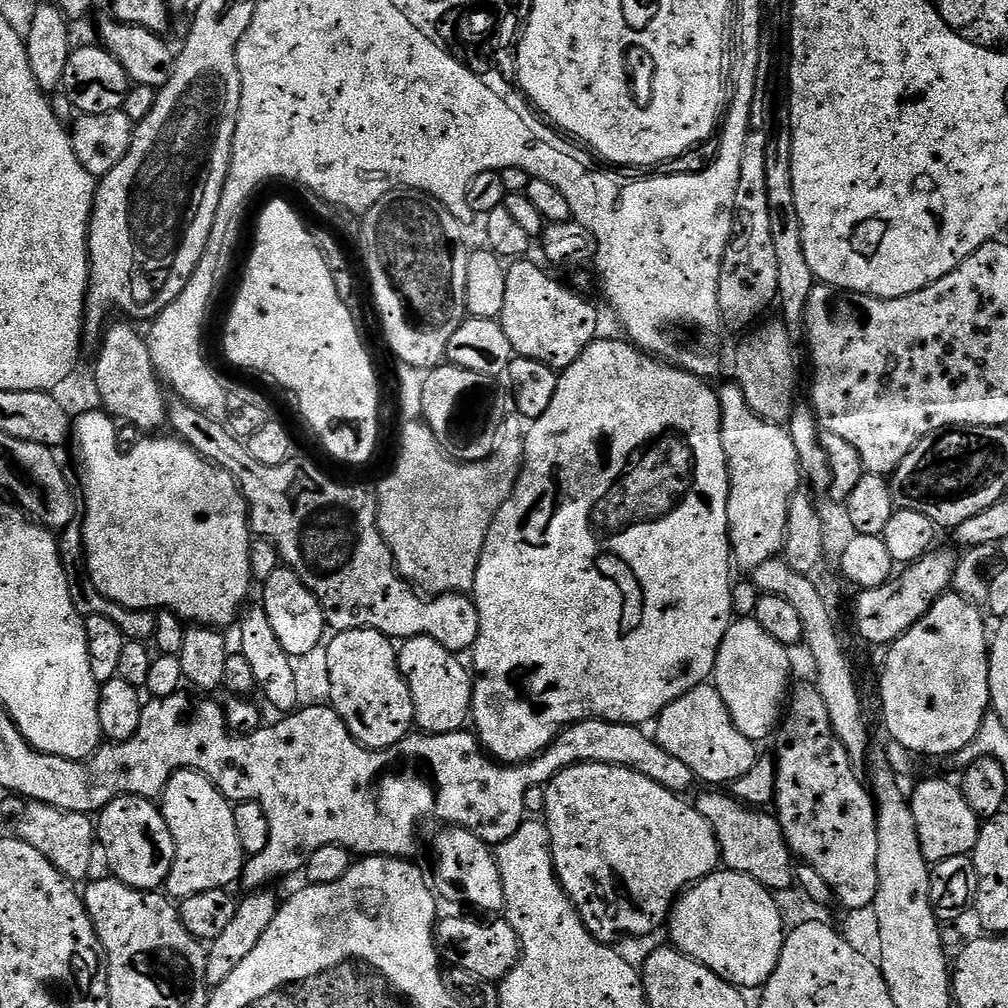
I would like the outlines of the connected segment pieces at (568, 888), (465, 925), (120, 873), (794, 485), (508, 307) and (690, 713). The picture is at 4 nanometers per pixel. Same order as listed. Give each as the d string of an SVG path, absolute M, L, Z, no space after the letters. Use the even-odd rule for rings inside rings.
M613 764L570 766L545 787L542 816L550 830L556 877L596 940L616 942L619 936L648 936L655 928L663 929L681 892L721 867L720 844L710 822L684 800L658 782Z
M448 916L437 919L436 922L436 946L445 961L449 960L452 968L470 970L478 978L499 982L520 960L520 939L513 928L508 925L504 918L480 918L475 920L472 916Z
M120 796L98 813L95 839L115 879L143 892L163 889L174 866L174 838L159 807L146 796Z
M735 382L719 385L717 396L731 478L727 522L733 559L739 569L753 572L785 549L789 504L800 488L802 473L787 427L758 417Z
M521 258L515 262L507 265L508 273L506 274L506 299L502 306L502 314L500 315L500 325L502 330L506 330L506 338L510 338L510 346L513 353L516 356L525 356L526 358L534 358L538 362L542 362L546 366L555 368L557 370L563 370L568 368L577 358L582 354L582 350L586 350L586 346L590 346L592 341L597 339L598 333L596 332L600 328L600 312L587 300L584 296L579 296L576 292L571 292L564 284L559 284L554 277L548 272L543 272L536 264L531 264L531 259Z
M712 682L702 683L694 690L682 694L682 698L670 702L670 706L660 711L654 727L654 738L657 742L670 750L674 758L686 762L697 781L705 780L708 783L705 785L708 786L731 786L758 759L757 745L735 726L726 702Z

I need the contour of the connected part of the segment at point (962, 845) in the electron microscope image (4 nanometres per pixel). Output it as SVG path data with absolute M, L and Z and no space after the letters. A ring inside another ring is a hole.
M924 780L913 792L910 803L914 822L918 826L918 842L929 865L946 862L946 858L958 858L972 853L978 842L981 817L970 810L966 798L955 783L948 780Z

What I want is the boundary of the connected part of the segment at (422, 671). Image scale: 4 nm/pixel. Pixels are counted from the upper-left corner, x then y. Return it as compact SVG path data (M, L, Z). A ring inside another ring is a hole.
M415 636L403 641L399 645L398 655L400 673L404 675L406 686L410 686L410 698L414 702L415 727L421 733L429 736L461 731L469 723L472 715L472 681L474 676L469 665L465 661L463 664L460 661L463 659L457 653L446 650L446 646L442 646L442 642L429 636Z

